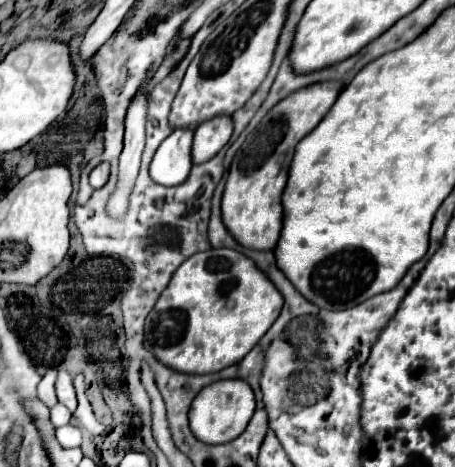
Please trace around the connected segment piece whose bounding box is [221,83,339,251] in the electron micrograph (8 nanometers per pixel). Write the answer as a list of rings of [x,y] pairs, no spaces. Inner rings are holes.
[[[317,83],[315,87],[307,87],[307,91],[289,95],[263,117],[259,127],[247,135],[245,143],[233,157],[221,199],[221,217],[223,225],[241,247],[271,251],[277,245],[283,219],[281,193],[287,183],[287,171],[295,145],[317,127],[335,103],[337,95],[339,87],[335,87],[335,83]]]

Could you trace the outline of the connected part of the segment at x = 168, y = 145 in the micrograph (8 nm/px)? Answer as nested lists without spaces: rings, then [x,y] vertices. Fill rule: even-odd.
[[[173,131],[159,145],[149,165],[149,175],[155,183],[173,187],[173,185],[181,185],[187,179],[193,167],[191,141],[193,141],[193,131]]]

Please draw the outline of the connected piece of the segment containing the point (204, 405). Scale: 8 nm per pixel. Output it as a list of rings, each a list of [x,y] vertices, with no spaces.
[[[223,379],[203,387],[197,393],[189,409],[189,427],[191,427],[191,433],[201,443],[223,445],[237,439],[245,431],[253,411],[255,411],[255,395],[251,387],[241,379]]]

